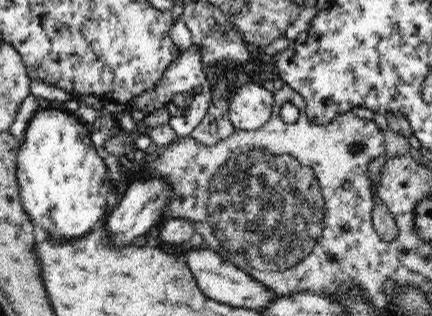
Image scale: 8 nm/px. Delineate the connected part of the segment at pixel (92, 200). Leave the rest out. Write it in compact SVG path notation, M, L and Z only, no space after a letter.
M58 108L38 109L26 127L17 154L18 192L24 212L30 217L32 224L49 234L48 238L52 240L74 242L98 228L108 216L108 192L112 182L103 160L104 155L97 150L90 137L91 133L86 129L85 122Z

